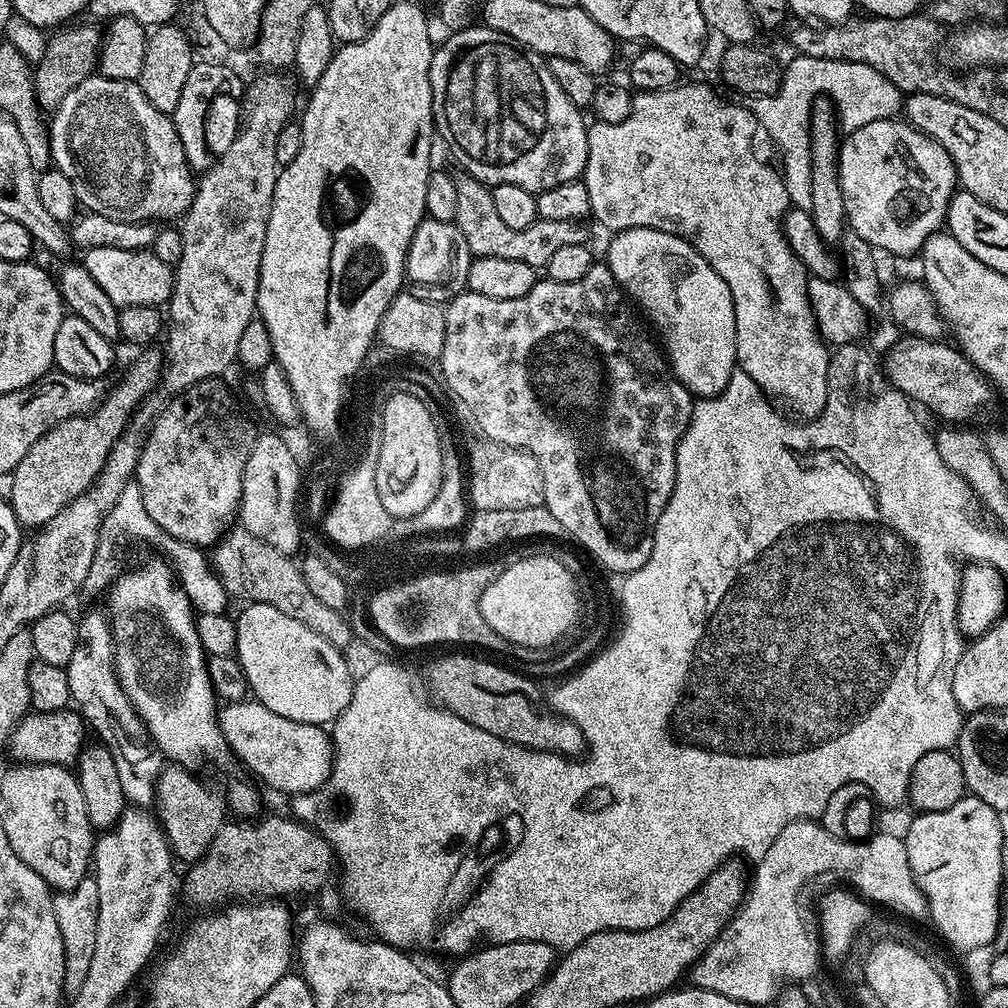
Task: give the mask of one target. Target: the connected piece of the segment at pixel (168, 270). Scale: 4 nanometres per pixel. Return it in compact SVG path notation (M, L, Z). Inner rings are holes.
M110 246L89 248L83 253L82 263L90 270L90 278L102 286L102 291L119 309L134 306L167 305L172 299L173 265L162 262L150 250L114 250Z

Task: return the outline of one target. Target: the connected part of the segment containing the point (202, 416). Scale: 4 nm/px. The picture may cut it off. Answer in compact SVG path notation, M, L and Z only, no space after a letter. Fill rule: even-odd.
M220 378L203 380L171 397L161 407L148 429L134 477L135 484L142 490L142 506L146 506L146 514L150 514L166 534L205 550L215 545L237 515L242 478L254 439L254 431L247 418L236 409L236 400L224 382Z

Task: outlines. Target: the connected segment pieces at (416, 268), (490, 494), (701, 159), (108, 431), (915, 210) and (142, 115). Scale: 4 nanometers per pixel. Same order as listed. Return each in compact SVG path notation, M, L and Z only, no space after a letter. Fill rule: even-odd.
M425 218L416 227L416 233L408 247L404 267L407 291L412 292L414 298L426 298L443 305L467 289L468 271L473 259L470 246L466 246L466 238L462 238L462 230L458 230L455 222Z
M483 441L466 454L468 500L477 510L517 510L544 505L545 479L536 458L520 448ZM469 458L469 460L468 460Z
M680 82L674 88L663 88L653 92L637 91L632 97L630 118L625 118L623 122L617 124L596 122L589 127L588 157L582 179L590 194L591 219L594 218L602 227L609 228L609 233L612 234L631 228L657 228L690 242L690 246L694 246L694 250L698 250L698 254L702 254L702 258L706 258L706 262L710 262L710 266L718 270L722 282L730 286L736 319L736 362L739 371L750 374L750 378L754 378L754 382L763 390L765 396L775 398L777 401L784 400L786 407L793 408L798 415L804 416L800 418L815 418L820 415L828 401L830 375L828 351L830 348L816 328L816 316L808 301L810 273L804 263L790 250L784 237L782 221L789 210L790 201L786 194L784 178L780 174L779 167L774 163L774 145L768 139L768 131L761 126L756 115L752 113L751 107L744 105L743 108L740 104L731 104L730 101L723 100L708 84L684 83Z
M144 350L140 357L129 366L121 378L120 384L111 385L104 399L86 416L75 416L50 429L45 436L38 438L26 458L18 462L12 477L14 490L10 503L17 522L25 529L39 530L54 518L74 498L78 498L96 481L96 475L102 470L114 442L124 433L132 413L140 407L143 400L157 391L166 363L165 357L156 350Z
M904 118L879 120L878 122L870 122L861 128L851 129L840 142L838 174L840 175L840 185L842 186L842 198L846 206L847 227L856 231L871 248L879 250L881 253L883 253L882 251L889 252L892 256L912 256L915 252L917 255L923 249L924 243L945 227L948 218L948 203L952 200L952 193L957 191L958 188L956 167L950 158L950 154L946 154L944 147L933 136L928 136L925 132L918 131L913 124L909 124L907 119Z
M93 74L86 82L74 86L51 113L50 139L52 164L70 178L77 201L89 212L106 214L106 218L122 222L172 222L175 216L176 219L183 217L192 205L197 181L186 162L186 150L182 150L178 130L171 115L158 110L158 106L142 94L135 80L115 80Z

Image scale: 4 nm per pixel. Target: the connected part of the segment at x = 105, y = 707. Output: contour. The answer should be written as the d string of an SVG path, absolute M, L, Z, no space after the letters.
M103 611L88 612L84 617L79 617L78 646L74 646L74 655L70 657L66 671L71 703L86 721L87 727L96 731L95 739L104 744L114 757L125 801L134 808L151 809L156 803L156 783L166 767L166 760L156 751L140 715L118 682L112 623Z

